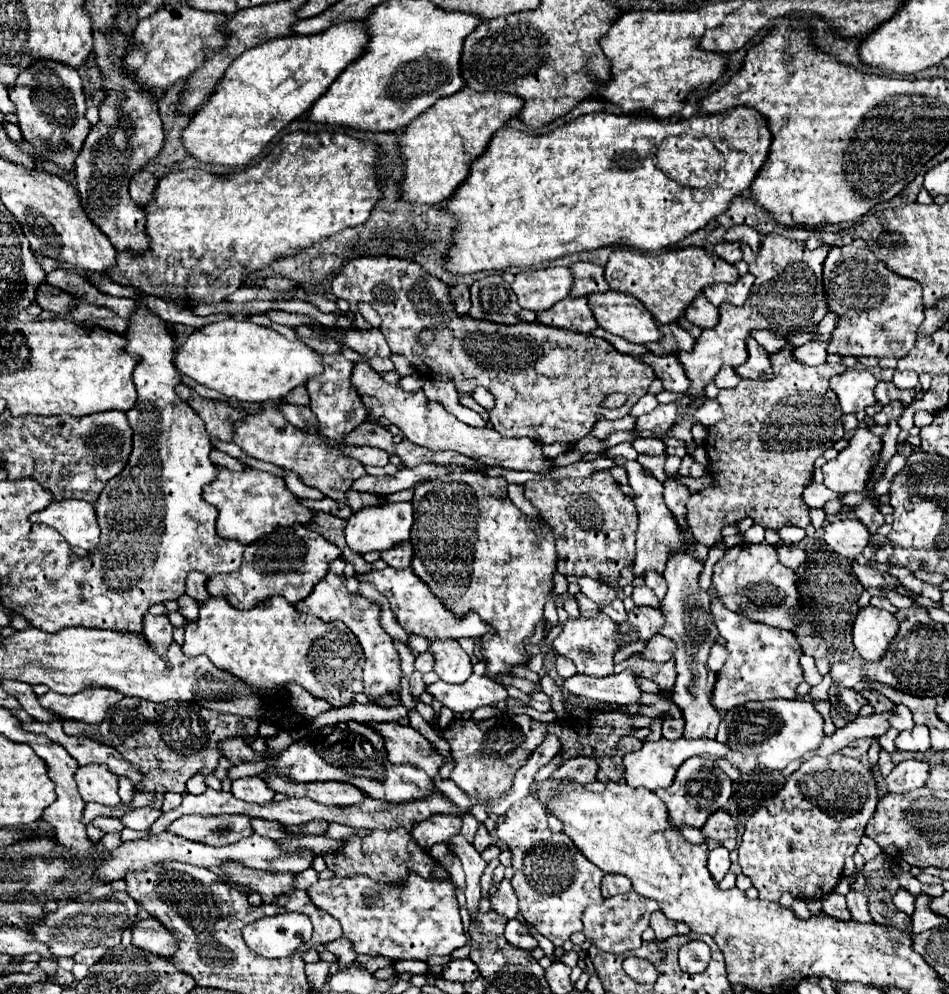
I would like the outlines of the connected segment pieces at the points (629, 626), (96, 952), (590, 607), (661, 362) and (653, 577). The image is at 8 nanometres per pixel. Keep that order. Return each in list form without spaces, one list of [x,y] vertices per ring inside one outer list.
[[[636,606],[632,612],[628,612],[628,620],[618,626],[620,642],[618,646],[634,640],[648,640],[654,634],[658,634],[660,624],[664,624],[664,614],[658,608],[648,606]]]
[[[103,946],[84,947],[73,956],[73,959],[76,963],[90,967],[100,960],[100,956],[104,956],[104,952],[106,948]]]
[[[579,591],[576,594],[576,601],[578,602],[579,611],[582,616],[596,616],[596,614],[600,614],[602,612],[602,608],[588,598],[584,596],[582,591]]]
[[[646,354],[642,362],[650,364],[656,372],[658,378],[664,380],[664,390],[674,392],[678,396],[688,394],[688,388],[692,386],[692,380],[684,376],[684,368],[680,368],[680,360],[674,354],[668,356],[656,356],[656,354]]]
[[[646,572],[644,582],[646,582],[646,586],[650,586],[650,588],[654,590],[654,594],[656,594],[660,600],[664,600],[664,592],[666,592],[666,580],[664,580],[664,578],[662,578],[658,572]]]

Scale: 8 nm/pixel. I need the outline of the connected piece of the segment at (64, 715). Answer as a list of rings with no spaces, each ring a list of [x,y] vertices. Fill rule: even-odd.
[[[88,688],[88,692],[78,692],[76,696],[60,696],[56,692],[46,692],[38,700],[46,710],[52,710],[62,720],[98,724],[104,720],[108,708],[118,704],[122,696],[120,692],[112,692],[112,688]]]

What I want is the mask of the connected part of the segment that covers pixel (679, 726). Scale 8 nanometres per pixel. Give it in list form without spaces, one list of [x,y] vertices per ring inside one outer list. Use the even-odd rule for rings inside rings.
[[[666,718],[662,722],[662,735],[664,738],[669,740],[675,740],[683,735],[684,731],[684,720]]]

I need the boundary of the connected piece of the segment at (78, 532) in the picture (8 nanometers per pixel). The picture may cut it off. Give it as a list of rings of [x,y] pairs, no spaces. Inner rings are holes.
[[[82,500],[52,502],[46,510],[32,514],[30,520],[52,526],[66,538],[70,546],[80,546],[86,552],[92,552],[98,544],[100,526],[96,522],[94,506],[88,502]]]

